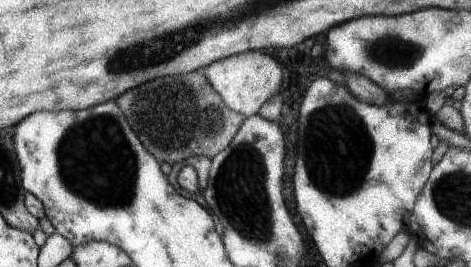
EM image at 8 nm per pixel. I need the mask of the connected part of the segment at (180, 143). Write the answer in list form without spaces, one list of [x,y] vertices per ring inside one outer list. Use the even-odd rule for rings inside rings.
[[[202,70],[145,82],[114,101],[130,119],[133,131],[138,131],[138,137],[142,135],[140,141],[146,143],[146,149],[160,163],[166,161],[172,165],[191,156],[214,159],[230,146],[246,119],[229,109]]]

